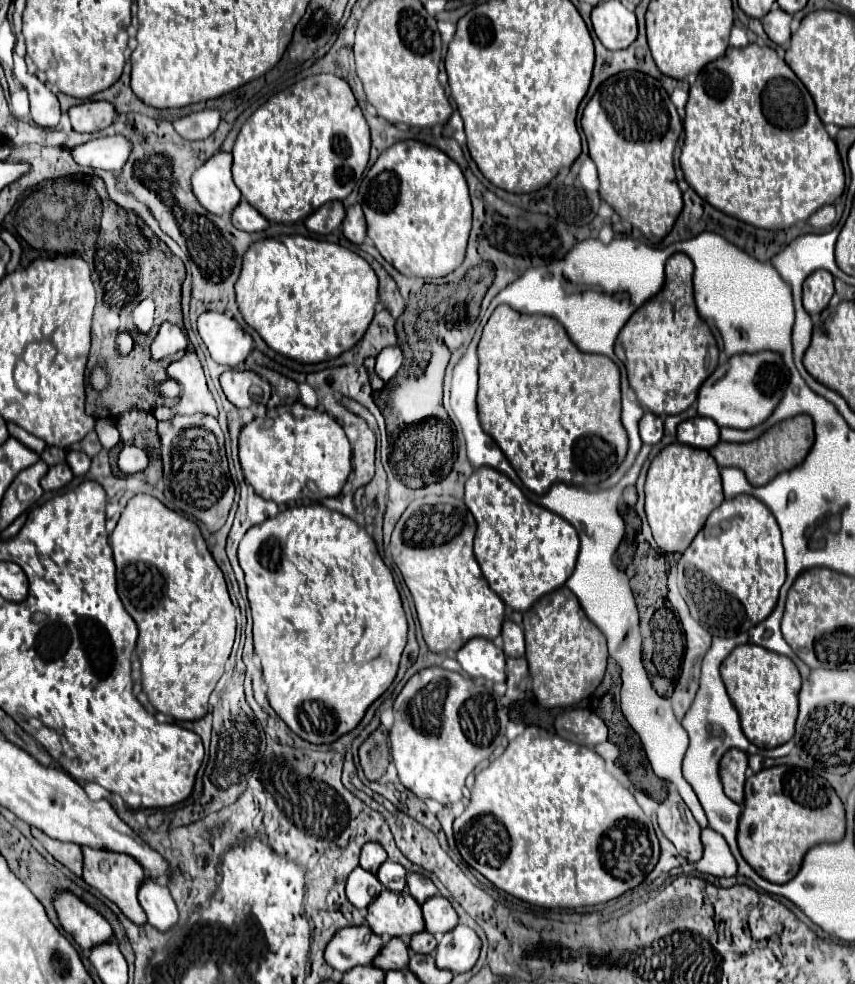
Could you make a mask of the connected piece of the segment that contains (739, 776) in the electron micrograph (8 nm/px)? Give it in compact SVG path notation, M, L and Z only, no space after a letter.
M730 749L720 763L720 777L724 783L724 793L736 801L744 803L744 771L748 767L748 755L740 749Z

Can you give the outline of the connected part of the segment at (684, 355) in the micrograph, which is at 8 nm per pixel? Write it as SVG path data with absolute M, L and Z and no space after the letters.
M684 253L672 255L666 263L664 289L628 319L614 349L616 357L628 369L628 381L636 391L638 403L662 417L686 411L696 401L698 389L708 377L706 353L714 337L706 321L696 311L692 273L694 265Z

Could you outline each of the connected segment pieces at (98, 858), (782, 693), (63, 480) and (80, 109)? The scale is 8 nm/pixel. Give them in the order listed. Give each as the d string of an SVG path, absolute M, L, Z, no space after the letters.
M82 847L84 851L84 875L82 879L98 889L106 899L110 899L114 905L118 905L118 909L136 925L144 925L146 923L146 913L142 909L142 905L138 903L138 889L144 881L144 871L142 867L128 855L118 855L118 853L110 853L110 851L94 851L90 847Z
M738 645L738 649L724 659L720 673L726 691L740 713L742 729L750 743L758 749L774 749L794 737L800 673L788 657L772 653L760 645Z
M62 461L62 463L52 465L52 467L48 469L48 473L46 473L44 479L42 479L42 489L44 489L44 491L62 489L64 485L68 485L68 483L72 481L72 477L74 477L74 475L72 475L68 463Z
M88 101L72 107L68 115L72 119L72 127L78 133L94 133L112 125L116 119L116 109L108 101Z

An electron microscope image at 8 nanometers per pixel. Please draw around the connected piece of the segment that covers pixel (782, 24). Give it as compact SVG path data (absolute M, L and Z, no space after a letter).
M774 5L770 9L770 13L762 19L764 21L764 31L766 35L776 43L776 45L786 45L790 41L790 21L792 15L788 15L786 11L782 11L778 5Z

